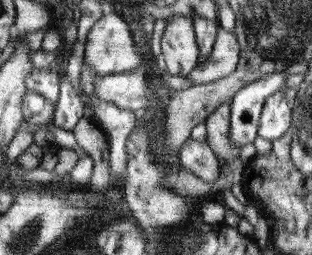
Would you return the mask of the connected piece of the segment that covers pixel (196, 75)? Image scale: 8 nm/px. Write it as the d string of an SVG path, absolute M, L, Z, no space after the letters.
M221 27L217 31L212 54L208 56L205 62L198 63L198 66L188 74L191 84L225 79L238 67L239 59L240 46L236 39L236 34L227 32Z

